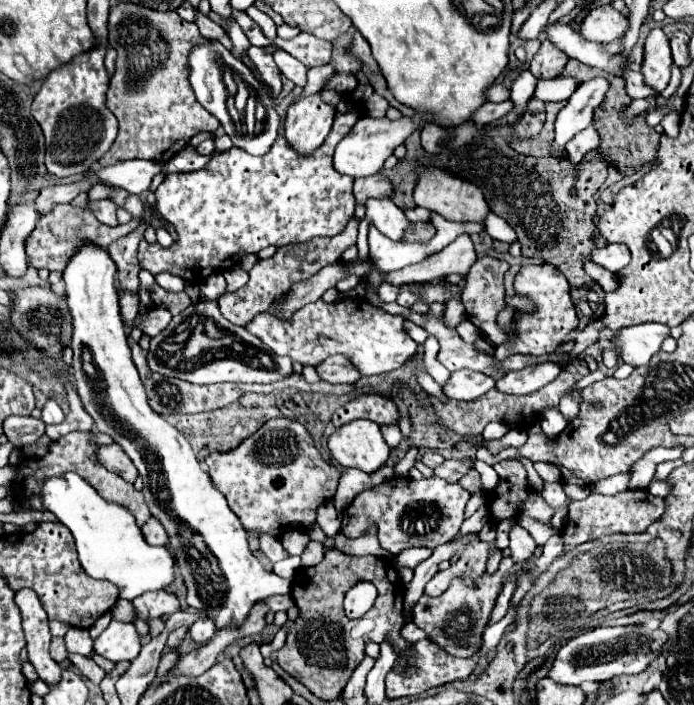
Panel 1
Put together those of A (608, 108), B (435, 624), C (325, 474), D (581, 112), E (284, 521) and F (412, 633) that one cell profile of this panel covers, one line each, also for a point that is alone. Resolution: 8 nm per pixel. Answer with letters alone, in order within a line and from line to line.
A
B
C E
D
F

